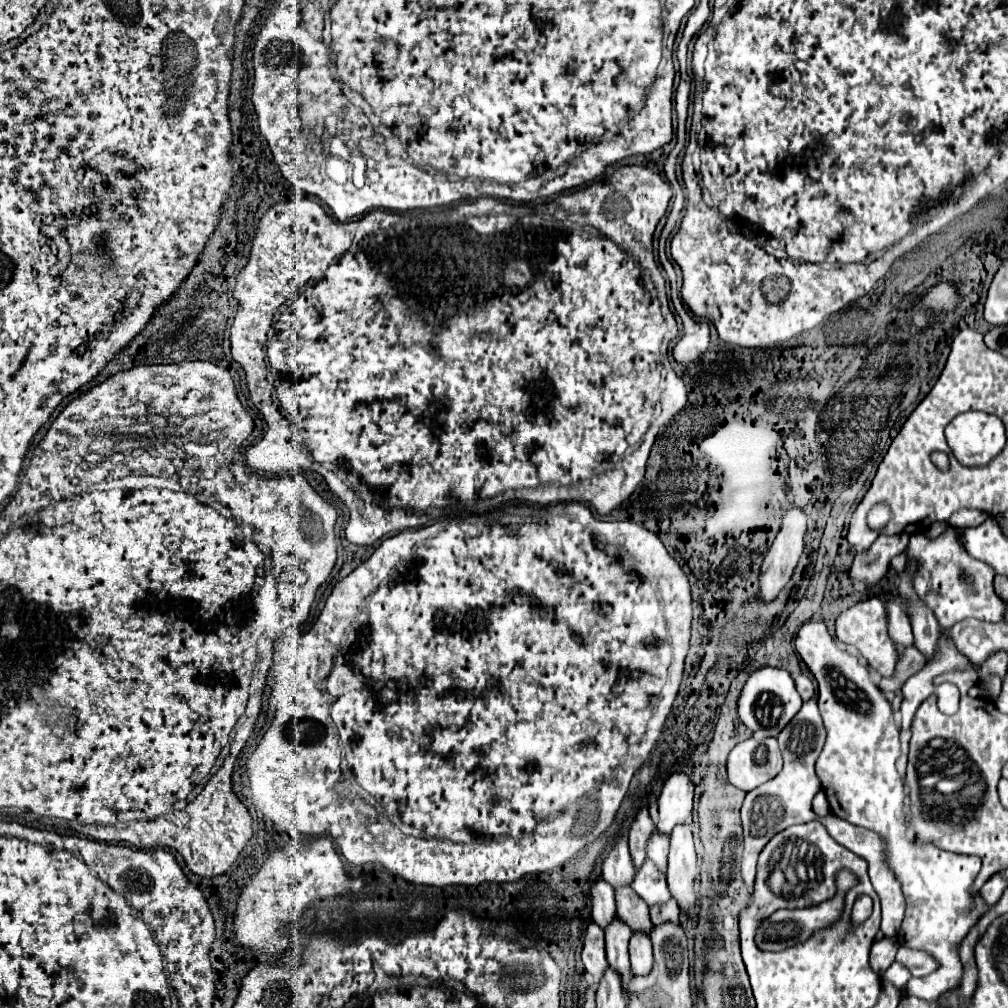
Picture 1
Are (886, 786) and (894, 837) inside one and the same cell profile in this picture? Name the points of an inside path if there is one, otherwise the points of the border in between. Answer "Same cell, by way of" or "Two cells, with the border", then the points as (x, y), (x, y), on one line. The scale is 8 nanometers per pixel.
Same cell, by way of (890, 811)

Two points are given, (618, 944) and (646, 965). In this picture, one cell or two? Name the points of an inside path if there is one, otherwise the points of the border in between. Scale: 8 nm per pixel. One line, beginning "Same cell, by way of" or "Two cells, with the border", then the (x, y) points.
Two cells, with the border (633, 933), (632, 937), (630, 938), (628, 946), (630, 968), (632, 969), (633, 975)

